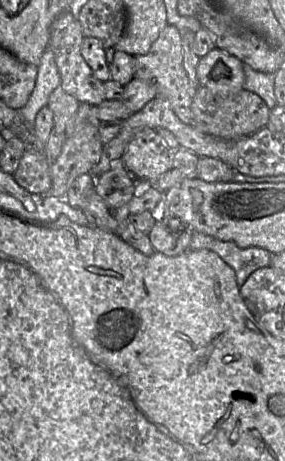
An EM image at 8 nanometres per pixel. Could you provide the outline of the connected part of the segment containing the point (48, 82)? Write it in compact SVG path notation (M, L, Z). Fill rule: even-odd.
M47 47L38 66L35 88L26 105L19 110L28 124L34 125L38 112L48 105L51 93L60 85L61 77L54 52Z

